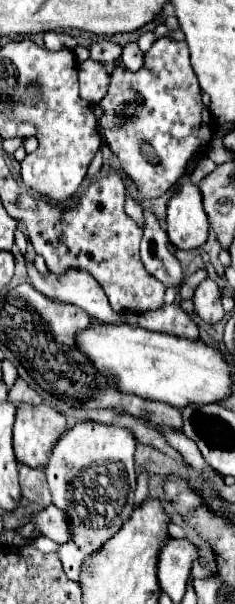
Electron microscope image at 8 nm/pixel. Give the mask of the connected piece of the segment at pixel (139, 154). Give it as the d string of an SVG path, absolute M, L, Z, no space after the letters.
M160 37L152 49L146 53L144 67L136 73L118 69L110 77L110 87L106 97L100 101L104 115L98 121L98 131L112 153L122 163L122 171L134 181L140 199L160 197L174 187L174 183L184 175L192 157L202 155L212 139L212 133L202 133L202 113L204 105L200 99L200 87L188 59L188 45L184 41L172 41Z

